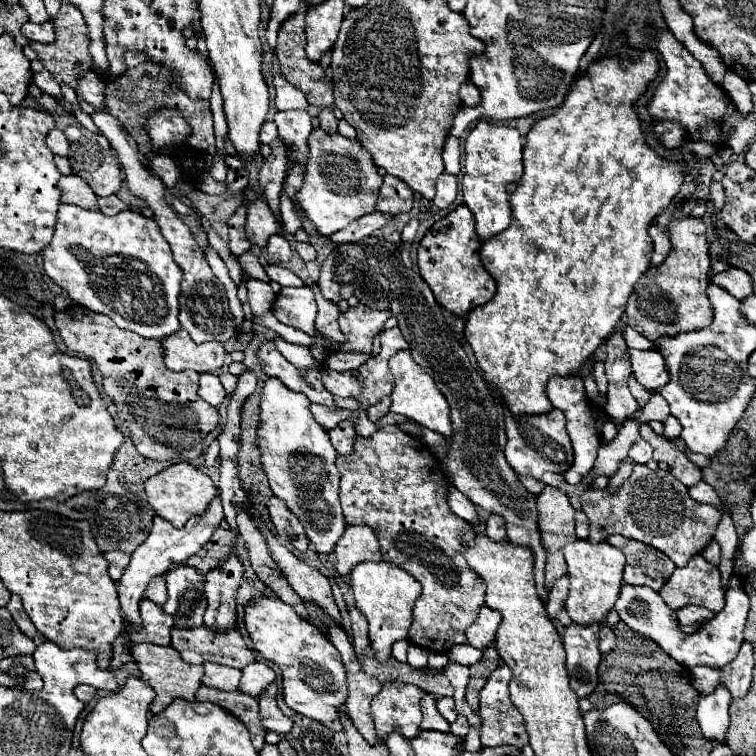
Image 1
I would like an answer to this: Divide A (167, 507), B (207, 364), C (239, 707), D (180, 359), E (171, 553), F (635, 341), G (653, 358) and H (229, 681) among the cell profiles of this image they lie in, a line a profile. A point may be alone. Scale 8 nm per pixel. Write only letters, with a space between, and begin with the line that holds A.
A
B D
C
E
F
G
H

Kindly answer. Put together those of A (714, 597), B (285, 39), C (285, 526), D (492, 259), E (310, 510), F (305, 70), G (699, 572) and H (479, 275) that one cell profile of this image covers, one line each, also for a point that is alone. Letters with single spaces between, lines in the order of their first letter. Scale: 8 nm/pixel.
A G
B F
C
D
E
H

